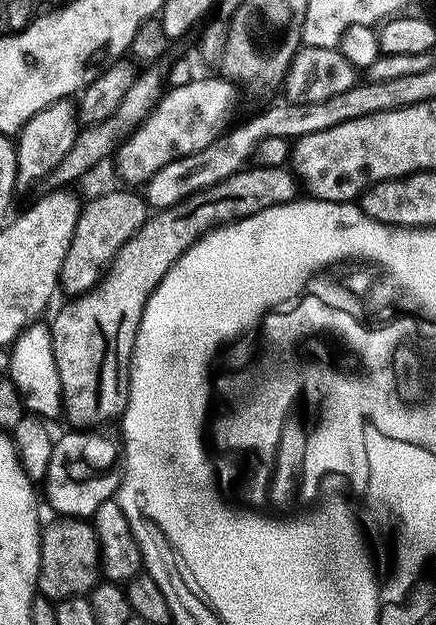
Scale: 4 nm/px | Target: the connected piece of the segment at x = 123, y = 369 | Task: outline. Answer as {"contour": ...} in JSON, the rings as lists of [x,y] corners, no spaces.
{"contour":[[[250,165],[245,169],[237,171],[232,177],[228,177],[224,181],[220,181],[216,185],[212,185],[208,189],[199,191],[198,194],[190,196],[189,199],[185,199],[183,203],[177,203],[175,207],[167,207],[159,210],[158,215],[155,217],[147,218],[146,223],[139,229],[138,232],[130,238],[125,245],[120,249],[120,253],[113,259],[109,269],[103,276],[103,280],[98,284],[90,293],[82,296],[77,296],[75,299],[69,300],[70,302],[66,307],[62,308],[60,313],[55,317],[54,321],[50,323],[51,339],[53,341],[53,357],[56,358],[57,373],[60,374],[61,393],[62,393],[62,405],[63,414],[65,419],[67,418],[78,429],[86,429],[89,427],[96,427],[112,417],[119,418],[126,410],[127,397],[130,395],[130,363],[131,357],[134,354],[135,347],[135,334],[139,331],[139,323],[143,317],[143,310],[146,307],[147,301],[150,299],[150,295],[158,287],[159,281],[166,275],[168,269],[174,264],[175,260],[179,258],[194,243],[194,240],[199,235],[213,228],[215,225],[221,224],[225,221],[233,221],[236,219],[242,219],[245,215],[254,215],[258,211],[263,211],[269,207],[275,207],[276,205],[284,205],[285,203],[295,202],[299,198],[298,187],[300,189],[299,180],[296,178],[293,170],[289,166],[284,167],[264,167],[261,165]]]}

